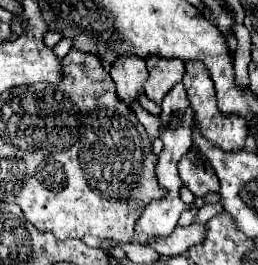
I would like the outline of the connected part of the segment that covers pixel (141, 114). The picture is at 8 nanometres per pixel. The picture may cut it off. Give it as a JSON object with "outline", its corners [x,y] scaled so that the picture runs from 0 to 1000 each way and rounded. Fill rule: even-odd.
{"outline":[[[535,381],[508,392],[492,392],[500,408],[527,430],[539,460],[558,475],[574,517],[601,525],[616,509],[616,487],[624,475],[624,453],[616,438],[601,438],[570,423]],[[597,517],[597,521],[593,521]]]}

